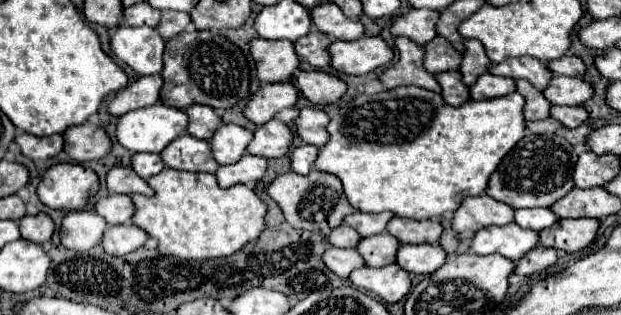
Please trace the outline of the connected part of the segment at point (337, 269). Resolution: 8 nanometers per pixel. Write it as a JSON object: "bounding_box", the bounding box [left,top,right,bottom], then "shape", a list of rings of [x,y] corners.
{"bounding_box":[323,247,363,277],"shape":[[[329,247],[323,253],[323,263],[335,275],[347,277],[353,269],[359,269],[363,265],[363,259],[359,259],[355,249],[335,249],[335,247]]]}

